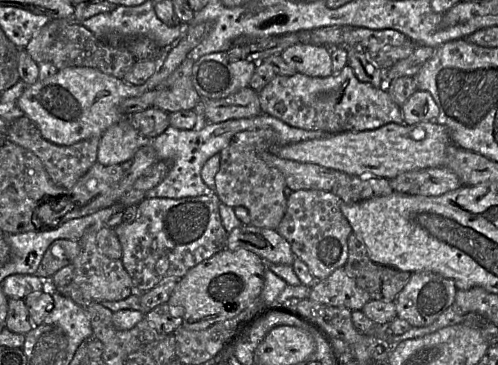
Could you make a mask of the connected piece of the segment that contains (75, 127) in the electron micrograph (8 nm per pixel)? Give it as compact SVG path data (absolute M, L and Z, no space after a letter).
M209 22L185 24L177 45L168 51L157 71L141 85L127 83L122 78L106 75L91 67L67 67L26 86L17 100L17 106L35 122L42 137L54 144L71 145L89 137L101 136L111 125L130 117L124 116L119 110L124 99L155 89L187 58L188 53L207 36L210 29Z

